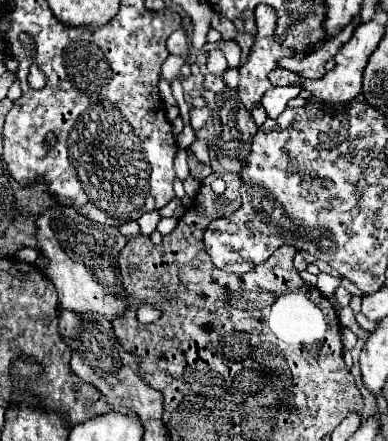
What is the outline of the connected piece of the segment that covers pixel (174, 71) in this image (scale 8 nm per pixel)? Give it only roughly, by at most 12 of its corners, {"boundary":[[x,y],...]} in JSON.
{"boundary":[[170,55],[162,65],[168,83],[180,77],[184,59]]}

